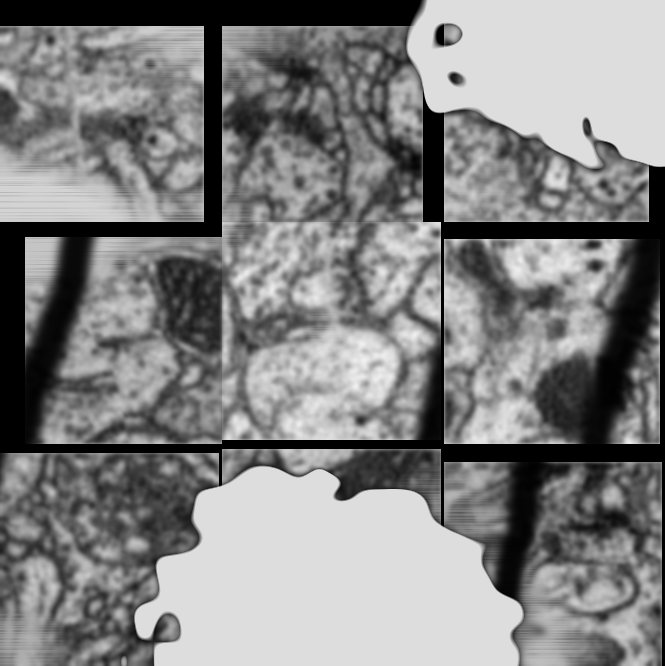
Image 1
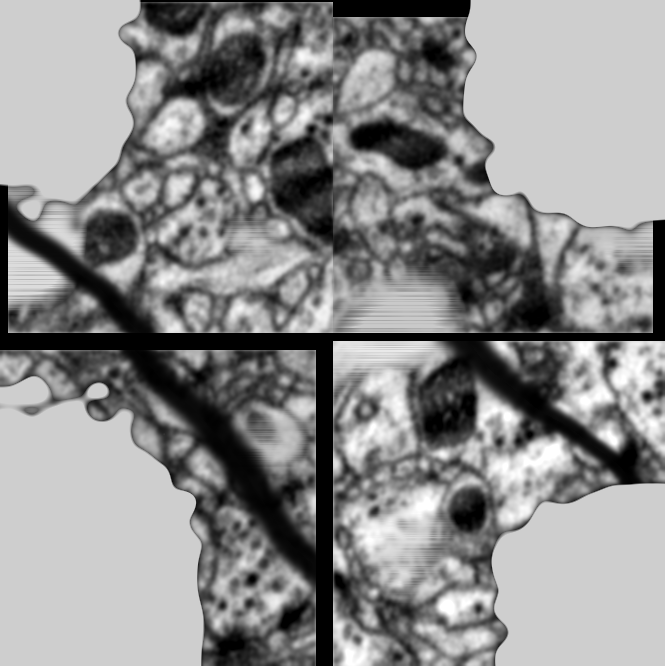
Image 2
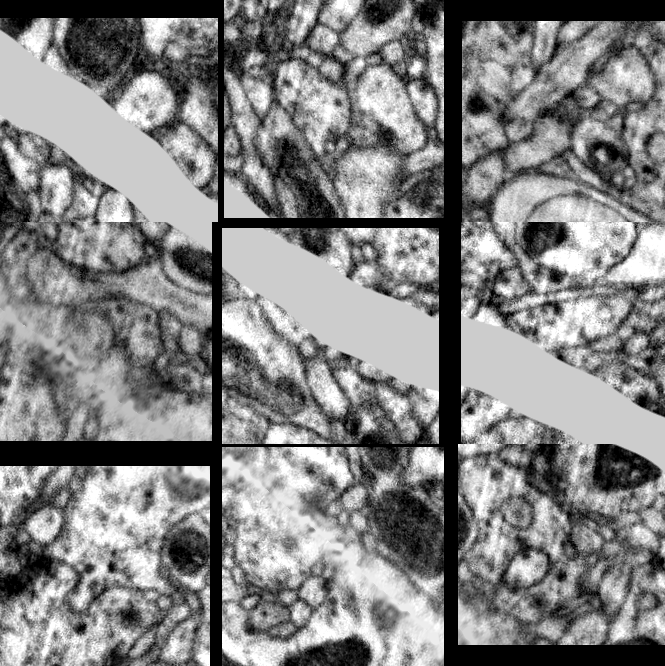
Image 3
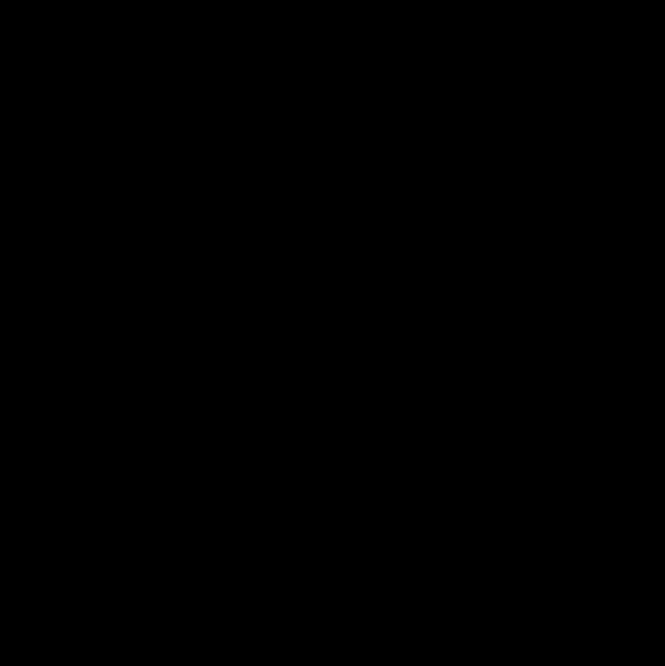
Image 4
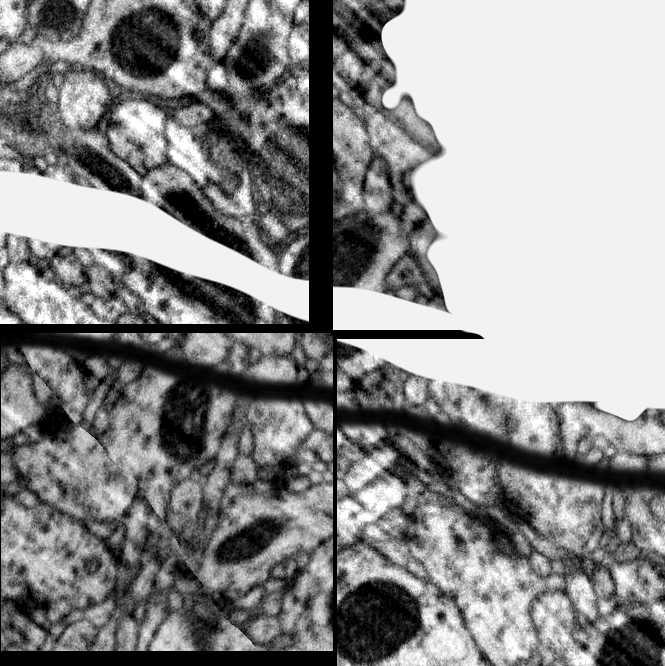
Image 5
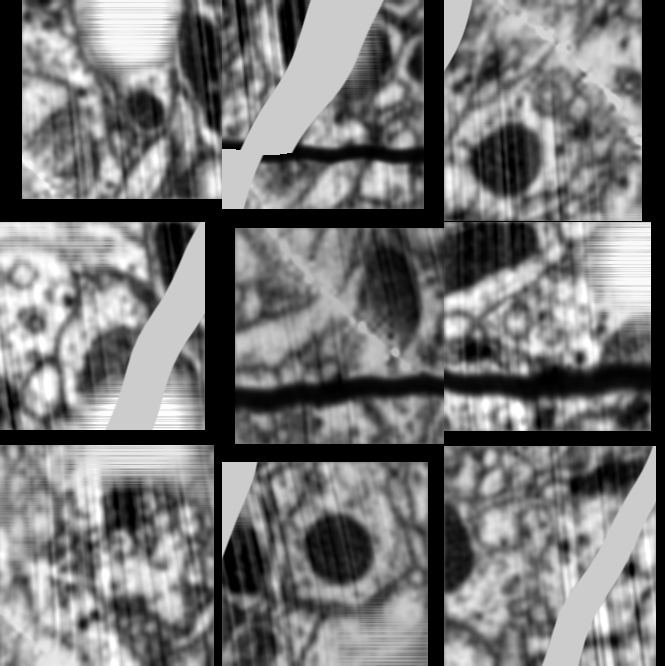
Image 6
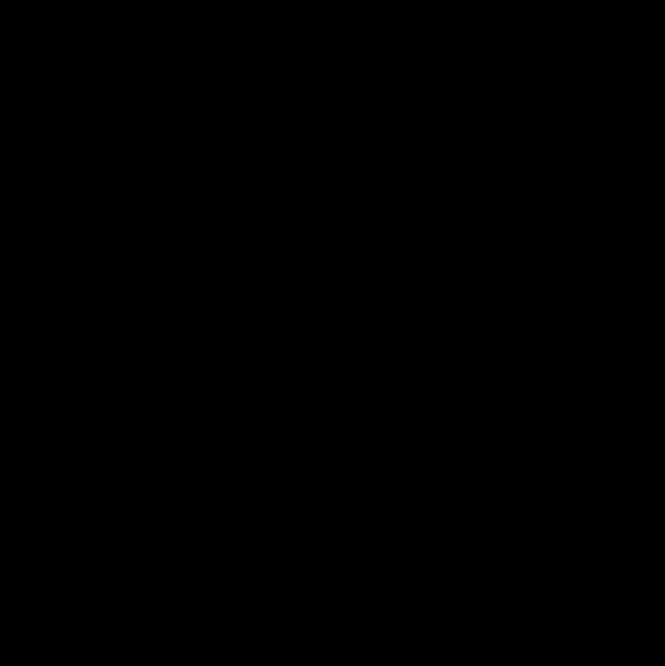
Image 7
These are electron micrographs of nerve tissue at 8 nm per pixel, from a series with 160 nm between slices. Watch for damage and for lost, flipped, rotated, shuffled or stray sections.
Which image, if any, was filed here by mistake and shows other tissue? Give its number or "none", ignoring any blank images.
1

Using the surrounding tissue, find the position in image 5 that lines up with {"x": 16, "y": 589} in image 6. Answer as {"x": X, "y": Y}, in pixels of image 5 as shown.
{"x": 144, "y": 567}

